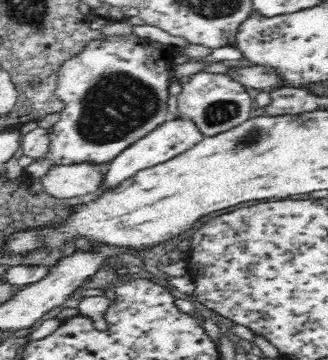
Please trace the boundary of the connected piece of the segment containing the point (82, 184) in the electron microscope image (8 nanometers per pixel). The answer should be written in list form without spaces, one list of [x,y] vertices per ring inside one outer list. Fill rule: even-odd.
[[[88,163],[54,166],[41,178],[42,191],[60,200],[98,193],[104,170],[105,166]]]

